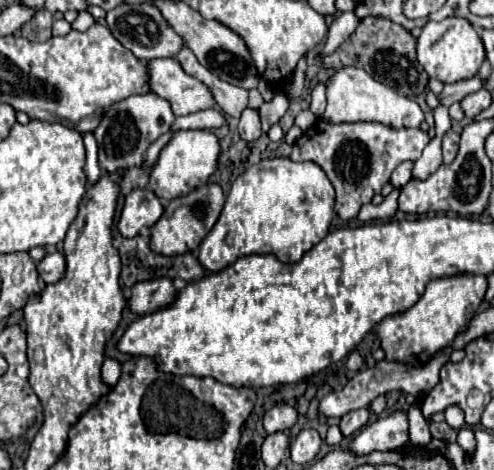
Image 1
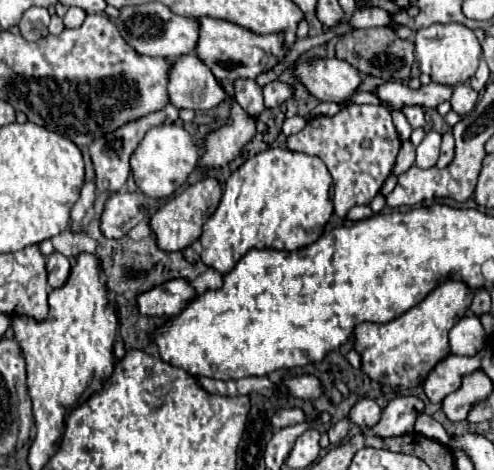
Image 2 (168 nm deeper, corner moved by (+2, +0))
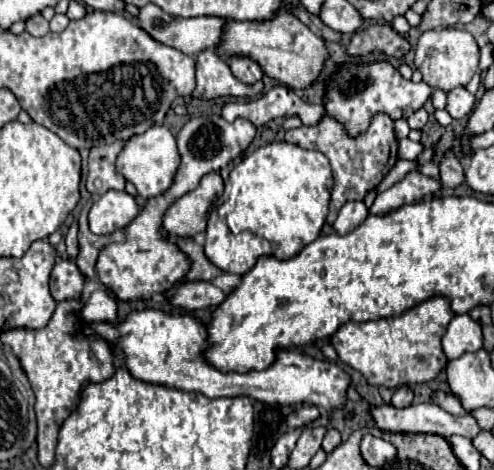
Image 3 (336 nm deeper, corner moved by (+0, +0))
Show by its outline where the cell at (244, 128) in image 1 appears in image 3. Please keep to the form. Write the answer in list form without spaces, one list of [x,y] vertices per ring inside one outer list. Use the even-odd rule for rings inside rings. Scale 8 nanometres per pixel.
[[[229,56],[227,62],[229,62],[233,74],[245,84],[253,84],[253,82],[261,80],[261,76],[263,76],[263,70],[259,68],[259,64],[255,64],[255,60],[251,60],[247,56]]]

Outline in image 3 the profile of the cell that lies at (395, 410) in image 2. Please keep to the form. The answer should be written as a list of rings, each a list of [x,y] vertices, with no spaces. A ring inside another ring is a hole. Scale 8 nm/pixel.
[[[399,386],[393,394],[391,404],[397,408],[405,408],[405,406],[411,406],[411,400],[413,400],[413,390],[409,386]]]

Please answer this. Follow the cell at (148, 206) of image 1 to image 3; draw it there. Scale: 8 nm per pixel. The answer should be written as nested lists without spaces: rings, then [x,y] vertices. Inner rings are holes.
[[[109,190],[89,210],[89,228],[93,234],[109,236],[117,228],[125,228],[139,214],[139,206],[127,192]]]

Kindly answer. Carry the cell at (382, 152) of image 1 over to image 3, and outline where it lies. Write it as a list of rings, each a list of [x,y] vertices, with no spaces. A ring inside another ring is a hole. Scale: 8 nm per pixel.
[[[377,114],[371,120],[367,132],[359,134],[357,138],[349,138],[343,126],[333,120],[331,116],[323,116],[317,126],[301,126],[295,130],[285,132],[285,142],[301,146],[305,150],[319,150],[323,152],[333,168],[335,186],[331,192],[331,206],[327,214],[327,224],[333,224],[341,206],[349,200],[363,200],[369,190],[375,190],[383,176],[393,168],[397,162],[397,138],[393,134],[393,120],[385,114]]]

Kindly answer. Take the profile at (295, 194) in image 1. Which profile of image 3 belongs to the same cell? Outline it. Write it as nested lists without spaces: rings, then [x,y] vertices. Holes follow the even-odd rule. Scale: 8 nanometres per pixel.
[[[273,142],[257,148],[253,154],[245,156],[231,170],[229,180],[225,182],[225,192],[209,214],[205,230],[207,232],[205,256],[223,272],[233,272],[233,274],[247,274],[261,256],[273,256],[279,260],[297,256],[301,248],[305,248],[309,242],[313,242],[319,236],[321,226],[325,224],[325,216],[329,212],[331,188],[333,188],[333,176],[325,154],[315,150],[305,150],[287,142]]]

